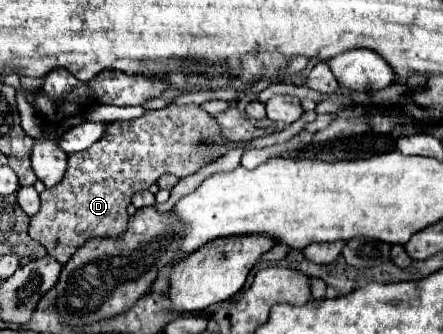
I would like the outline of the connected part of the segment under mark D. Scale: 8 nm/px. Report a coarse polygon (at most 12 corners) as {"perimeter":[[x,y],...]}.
{"perimeter":[[198,104],[110,122],[40,194],[28,234],[66,264],[120,238],[132,196],[228,150]]}

